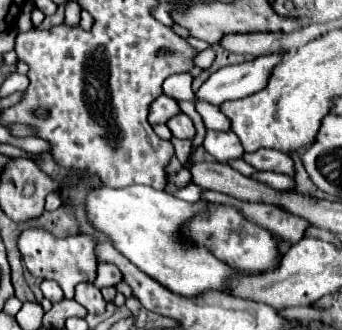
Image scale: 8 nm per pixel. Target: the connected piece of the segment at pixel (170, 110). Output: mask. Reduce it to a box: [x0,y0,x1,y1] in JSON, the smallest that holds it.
[148,95,180,125]

